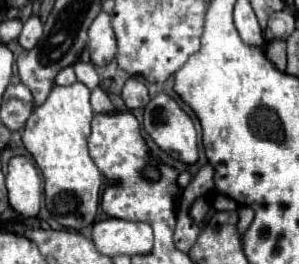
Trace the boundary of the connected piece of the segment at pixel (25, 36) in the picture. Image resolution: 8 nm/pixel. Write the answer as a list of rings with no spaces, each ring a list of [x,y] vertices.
[[[31,16],[31,18],[23,24],[23,30],[21,30],[21,34],[19,34],[19,44],[21,44],[25,50],[31,50],[31,48],[35,48],[37,40],[41,38],[41,34],[43,34],[43,24],[41,24],[41,20],[39,20],[37,16]]]

